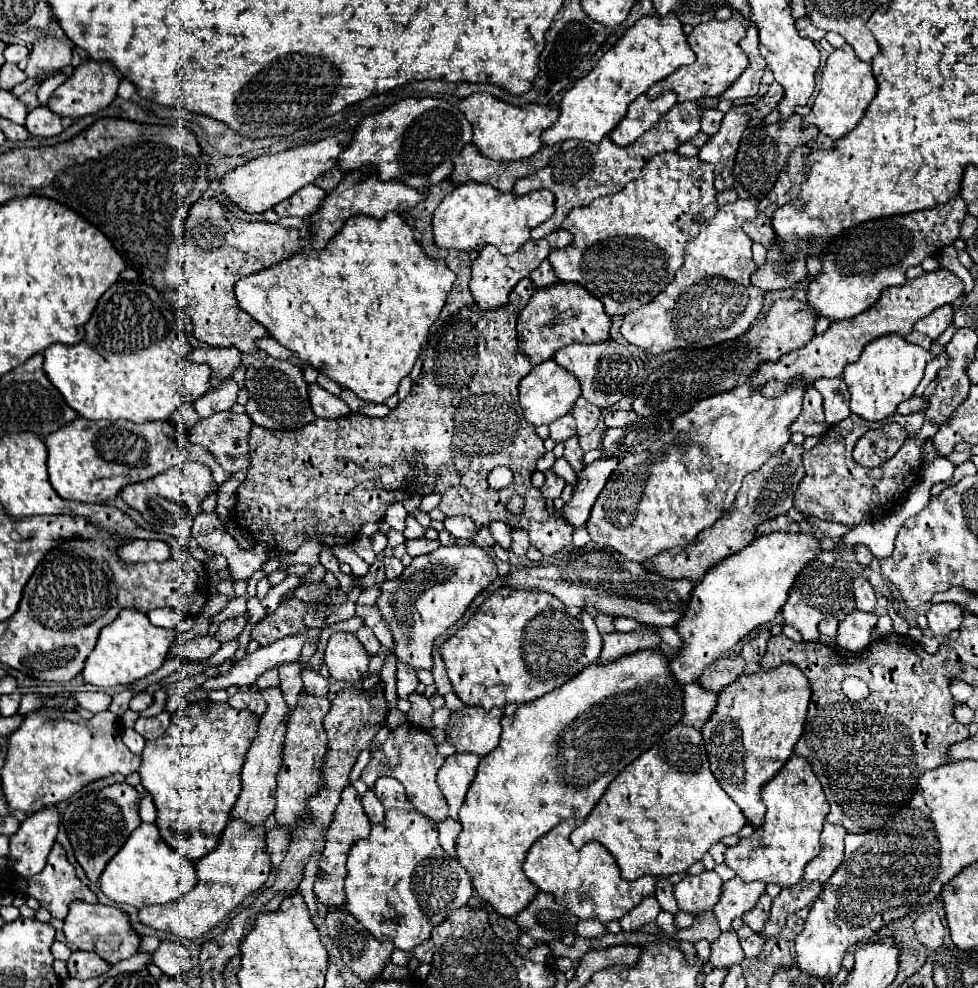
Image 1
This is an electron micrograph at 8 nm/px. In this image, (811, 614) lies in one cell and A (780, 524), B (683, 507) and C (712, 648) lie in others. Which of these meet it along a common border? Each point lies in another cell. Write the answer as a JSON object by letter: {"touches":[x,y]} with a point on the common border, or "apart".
{"A":"apart","B":"apart","C":{"touches":[795,582]}}

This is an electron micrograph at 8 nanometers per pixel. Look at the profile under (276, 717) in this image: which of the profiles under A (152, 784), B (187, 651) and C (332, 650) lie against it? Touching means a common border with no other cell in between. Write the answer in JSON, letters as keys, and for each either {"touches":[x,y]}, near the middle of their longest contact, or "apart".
{"A":{"touches":[241,769]},"B":"apart","C":"apart"}

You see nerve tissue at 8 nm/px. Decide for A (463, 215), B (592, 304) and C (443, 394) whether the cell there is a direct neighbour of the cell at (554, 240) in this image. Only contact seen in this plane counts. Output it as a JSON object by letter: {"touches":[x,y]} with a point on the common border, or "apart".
{"A":{"touches":[500,251]},"B":"apart","C":{"touches":[507,298]}}

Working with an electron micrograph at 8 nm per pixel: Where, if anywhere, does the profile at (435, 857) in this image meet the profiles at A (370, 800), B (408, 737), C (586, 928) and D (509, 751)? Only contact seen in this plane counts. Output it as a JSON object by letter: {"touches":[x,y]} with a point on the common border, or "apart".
{"A":{"touches":[382,821]},"B":{"touches":[426,816]},"C":"apart","D":{"touches":[468,874]}}

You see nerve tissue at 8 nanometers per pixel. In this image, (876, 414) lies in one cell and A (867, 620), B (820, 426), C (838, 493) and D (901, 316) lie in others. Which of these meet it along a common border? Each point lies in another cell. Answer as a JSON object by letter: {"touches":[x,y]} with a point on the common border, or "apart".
{"A":"apart","B":"apart","C":{"touches":[860,417]},"D":{"touches":[867,344]}}

